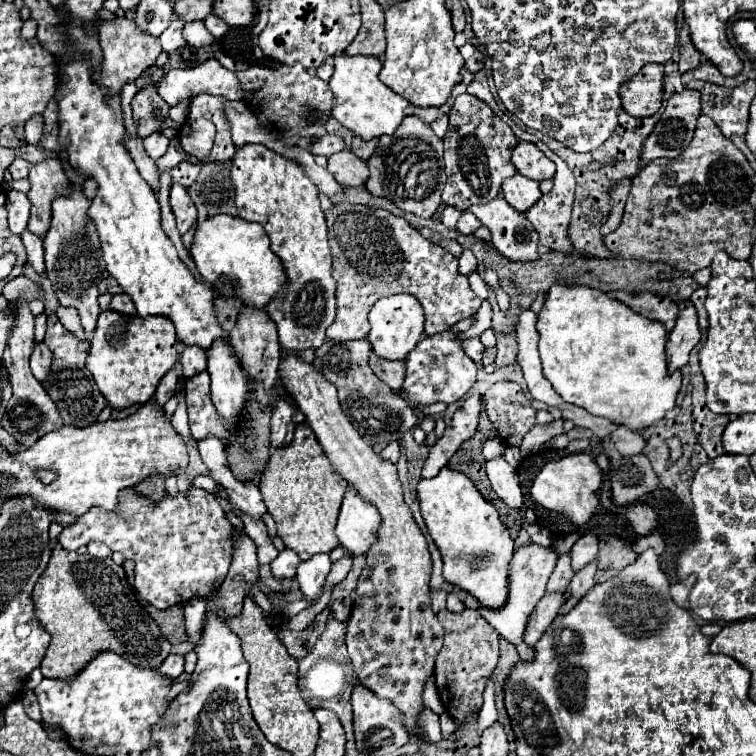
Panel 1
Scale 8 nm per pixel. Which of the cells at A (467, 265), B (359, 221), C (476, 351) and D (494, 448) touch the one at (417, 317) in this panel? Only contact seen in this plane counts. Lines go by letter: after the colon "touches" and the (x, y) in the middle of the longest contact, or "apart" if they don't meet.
A: apart
B: touches (392, 295)
C: apart
D: apart

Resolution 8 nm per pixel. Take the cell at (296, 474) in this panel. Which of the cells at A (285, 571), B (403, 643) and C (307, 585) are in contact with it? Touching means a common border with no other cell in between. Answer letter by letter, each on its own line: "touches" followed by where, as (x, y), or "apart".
A: touches (295, 551)
B: touches (326, 454)
C: touches (314, 555)

